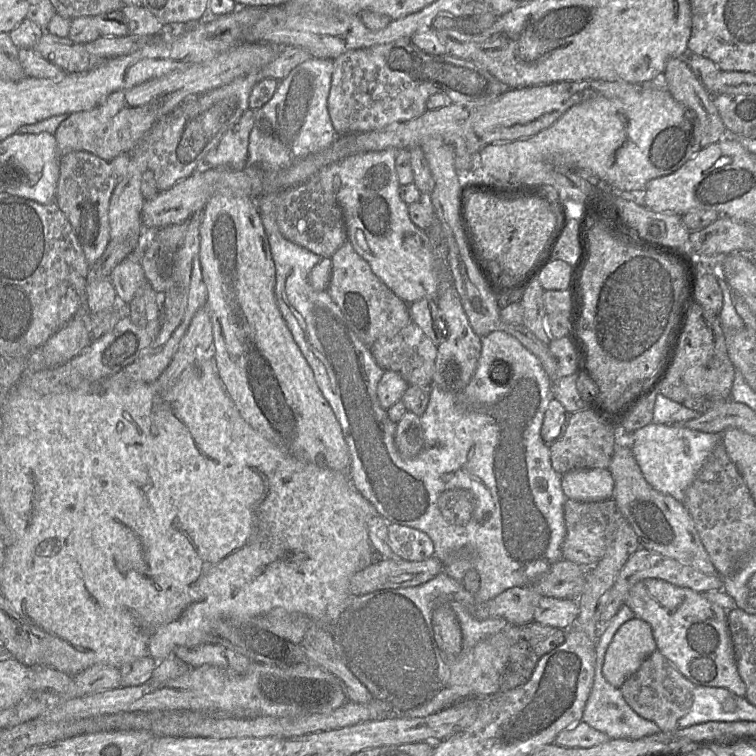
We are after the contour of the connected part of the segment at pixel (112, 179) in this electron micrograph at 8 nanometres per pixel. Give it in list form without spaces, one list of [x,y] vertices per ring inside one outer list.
[[[72,151],[60,156],[55,203],[71,224],[89,265],[104,252],[110,239],[109,204],[117,184],[127,172],[130,153],[103,159],[86,151]]]

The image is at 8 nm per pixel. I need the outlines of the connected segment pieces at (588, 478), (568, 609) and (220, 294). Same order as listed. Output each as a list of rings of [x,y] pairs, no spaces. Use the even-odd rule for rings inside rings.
[[[581,468],[565,473],[561,487],[568,499],[600,501],[613,498],[614,479],[608,468]]]
[[[541,597],[533,621],[567,630],[573,626],[579,613],[577,600],[567,598]]]
[[[216,194],[206,204],[203,209],[204,215],[199,229],[200,251],[199,258],[206,284],[208,297],[207,308],[210,313],[213,327],[213,350],[212,357],[216,364],[221,381],[229,395],[235,403],[242,418],[259,434],[272,442],[282,452],[287,455],[310,463],[315,463],[336,471],[348,473],[350,469],[351,458],[347,443],[344,439],[341,426],[330,407],[327,400],[322,395],[313,371],[303,356],[299,346],[295,342],[291,331],[289,330],[277,304],[275,296],[276,269],[272,258],[270,244],[260,218],[258,209],[253,198],[243,194]]]

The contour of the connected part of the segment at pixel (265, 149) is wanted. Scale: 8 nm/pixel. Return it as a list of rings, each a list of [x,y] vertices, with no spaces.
[[[311,58],[279,82],[273,97],[254,110],[247,165],[258,166],[266,172],[278,172],[298,159],[325,150],[338,138],[328,111],[333,72],[334,60]]]

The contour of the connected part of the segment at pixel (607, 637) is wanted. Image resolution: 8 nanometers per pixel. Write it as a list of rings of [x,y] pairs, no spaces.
[[[604,625],[596,641],[595,671],[591,692],[586,701],[582,721],[607,734],[610,738],[639,739],[660,732],[656,723],[638,715],[625,701],[620,689],[612,686],[603,676],[602,667],[606,650],[613,638],[614,626]]]

